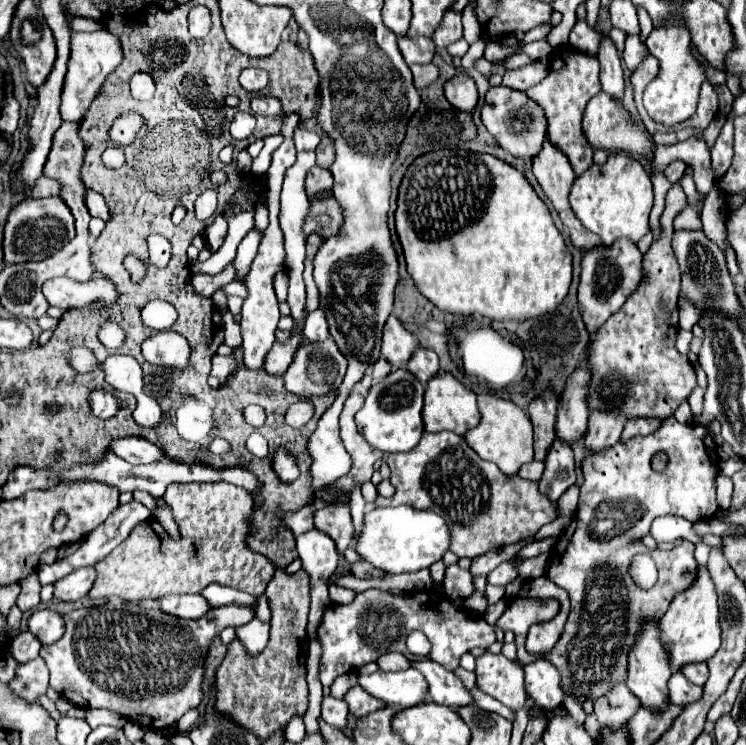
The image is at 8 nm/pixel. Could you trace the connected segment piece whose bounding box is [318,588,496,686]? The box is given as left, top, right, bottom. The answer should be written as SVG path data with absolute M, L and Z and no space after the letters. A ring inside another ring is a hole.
M386 590L358 592L350 604L330 604L318 626L318 636L324 648L320 662L320 680L330 686L338 676L348 674L352 668L360 668L368 662L376 662L388 652L406 652L406 636L412 630L422 630L432 650L426 658L442 664L446 670L456 670L460 656L470 652L474 646L488 648L496 641L496 634L483 618L470 618L466 610L454 606L442 592L418 590L414 594L390 594ZM476 624L480 628L476 628Z

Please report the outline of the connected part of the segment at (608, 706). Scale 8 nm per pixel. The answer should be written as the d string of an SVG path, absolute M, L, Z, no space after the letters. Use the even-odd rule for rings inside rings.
M624 682L616 684L610 692L600 696L600 700L594 700L594 712L600 726L620 728L634 716L638 708L638 698L626 688Z

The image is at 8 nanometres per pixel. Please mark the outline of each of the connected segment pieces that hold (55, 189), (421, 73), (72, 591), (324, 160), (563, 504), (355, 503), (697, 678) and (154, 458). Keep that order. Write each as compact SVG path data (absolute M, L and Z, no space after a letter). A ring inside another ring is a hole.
M40 176L34 186L30 188L30 196L32 198L48 198L48 196L60 196L62 184L58 184L58 180L48 178L48 176Z
M414 64L410 66L412 76L414 76L414 86L418 90L426 88L428 84L432 84L438 78L438 68L434 64Z
M92 566L78 568L54 584L56 586L54 598L62 602L76 602L90 592L90 588L94 586L94 580L96 580L96 570Z
M322 134L322 142L316 148L316 166L330 170L334 162L334 140L330 140L330 136Z
M574 484L568 488L568 492L562 494L562 498L558 500L558 506L562 508L560 510L560 516L572 516L574 510L576 510L576 504L578 504L578 494L580 494L580 488Z
M356 486L353 490L348 505L353 519L354 535L356 537L358 532L362 529L362 520L364 517L364 511L366 510L366 502L361 494L360 486Z
M698 662L698 664L684 664L680 668L680 672L696 686L704 686L708 680L708 664L706 662Z
M134 436L112 440L110 450L130 464L152 464L162 460L162 452L158 452L158 448L152 442Z

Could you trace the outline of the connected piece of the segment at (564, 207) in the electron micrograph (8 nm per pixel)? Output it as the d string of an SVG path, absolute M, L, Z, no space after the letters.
M546 138L540 154L534 158L532 164L534 164L534 176L536 176L538 184L542 186L544 194L546 194L546 196L550 198L550 202L554 204L554 208L556 208L562 224L568 228L572 246L574 246L574 248L580 248L580 250L592 250L592 248L596 248L596 246L602 246L602 242L598 240L598 236L594 236L592 232L586 232L586 228L582 228L582 222L574 216L574 212L572 212L572 208L570 208L568 194L570 194L570 188L572 188L572 182L574 182L576 174L574 174L574 170L572 170L572 166L570 166L568 158L562 156L562 152L560 152L556 146L552 146L552 144L548 142L548 138Z

